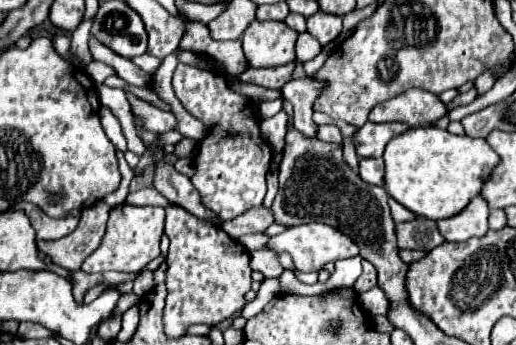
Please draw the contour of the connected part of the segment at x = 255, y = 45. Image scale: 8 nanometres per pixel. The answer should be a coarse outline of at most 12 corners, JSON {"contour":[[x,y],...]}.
{"contour":[[253,21],[241,41],[247,63],[295,61],[297,31]]}

